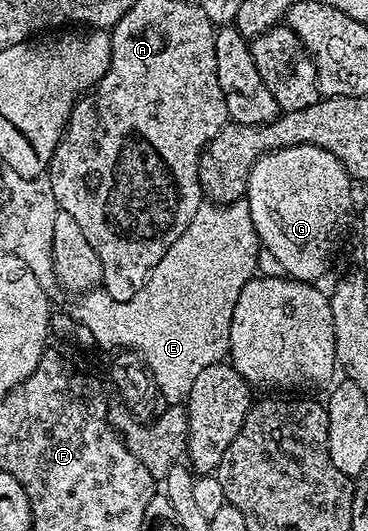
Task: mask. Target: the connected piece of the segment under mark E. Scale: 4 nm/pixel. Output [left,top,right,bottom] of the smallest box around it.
[70,201,260,403]

